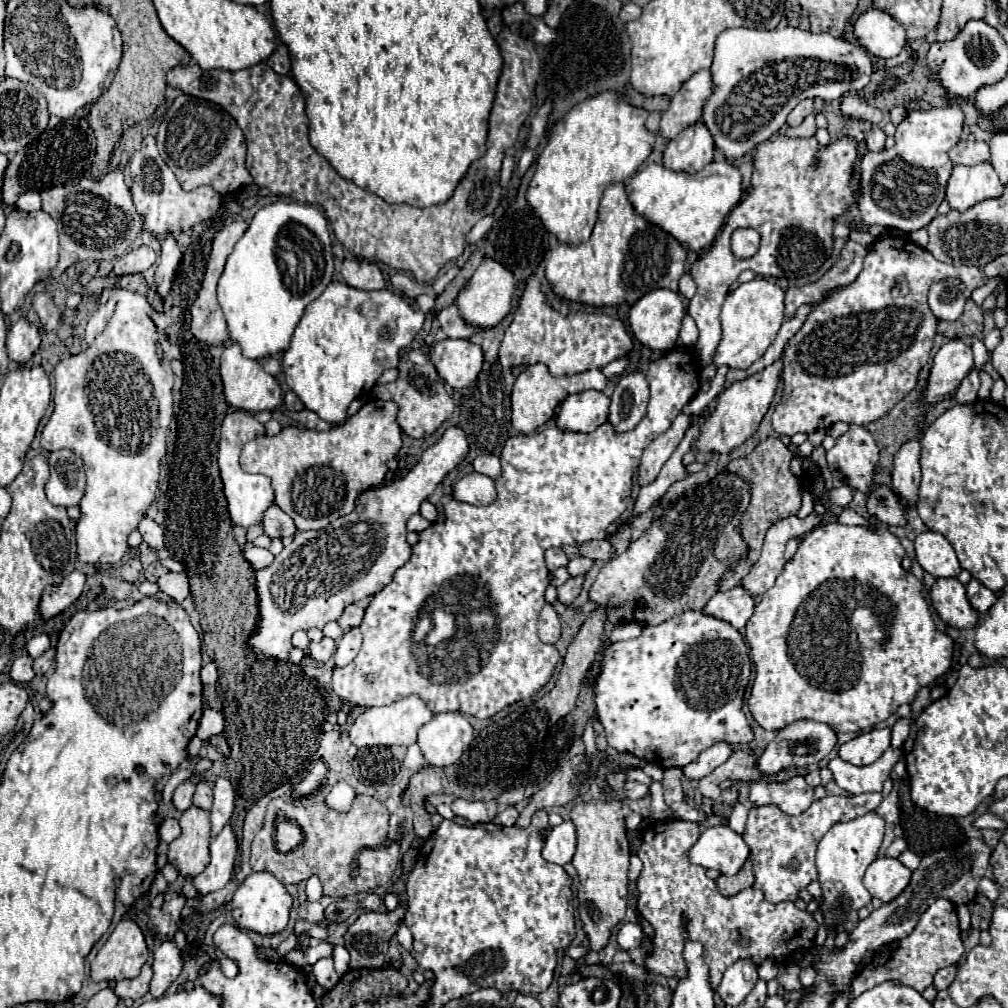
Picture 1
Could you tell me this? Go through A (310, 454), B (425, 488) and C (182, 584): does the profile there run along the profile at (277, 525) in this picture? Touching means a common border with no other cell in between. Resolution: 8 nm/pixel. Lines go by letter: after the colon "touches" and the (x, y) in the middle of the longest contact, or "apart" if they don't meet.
A: touches (287, 514)
B: touches (291, 537)
C: apart

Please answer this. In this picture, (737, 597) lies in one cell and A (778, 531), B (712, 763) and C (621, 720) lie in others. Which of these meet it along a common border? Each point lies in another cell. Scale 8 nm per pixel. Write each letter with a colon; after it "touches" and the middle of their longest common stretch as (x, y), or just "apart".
A: touches (746, 591)
B: apart
C: touches (720, 619)

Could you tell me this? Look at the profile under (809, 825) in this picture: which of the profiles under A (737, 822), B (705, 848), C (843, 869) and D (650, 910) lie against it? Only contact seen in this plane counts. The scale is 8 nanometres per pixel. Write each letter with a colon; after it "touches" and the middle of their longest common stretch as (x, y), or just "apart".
A: touches (745, 822)
B: touches (745, 845)
C: touches (826, 832)
D: touches (768, 899)

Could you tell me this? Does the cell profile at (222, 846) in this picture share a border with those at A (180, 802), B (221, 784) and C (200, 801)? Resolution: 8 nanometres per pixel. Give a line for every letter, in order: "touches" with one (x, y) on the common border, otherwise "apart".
A: apart
B: touches (221, 830)
C: apart

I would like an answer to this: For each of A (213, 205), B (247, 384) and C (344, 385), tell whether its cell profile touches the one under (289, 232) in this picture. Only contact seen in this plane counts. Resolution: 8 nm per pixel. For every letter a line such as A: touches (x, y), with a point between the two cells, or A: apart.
A: apart
B: touches (242, 353)
C: touches (302, 315)

